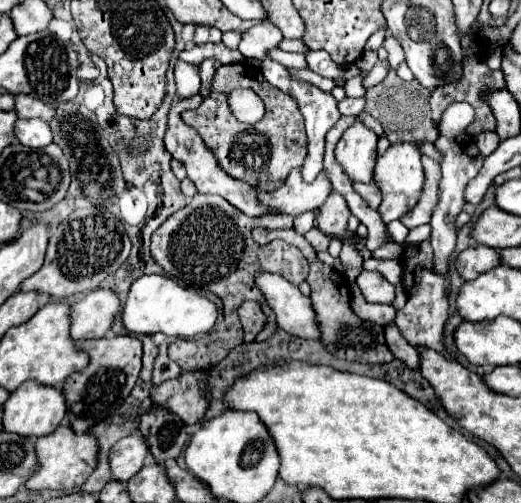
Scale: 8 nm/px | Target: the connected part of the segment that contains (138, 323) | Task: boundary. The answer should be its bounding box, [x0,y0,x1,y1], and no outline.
[121,276,217,338]

